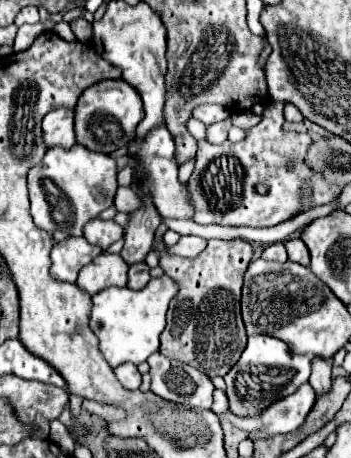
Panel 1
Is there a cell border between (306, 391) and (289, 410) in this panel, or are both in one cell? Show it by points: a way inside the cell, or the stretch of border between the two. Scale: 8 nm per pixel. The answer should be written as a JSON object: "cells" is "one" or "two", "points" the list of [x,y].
{"cells":"one","points":[[296,400]]}

